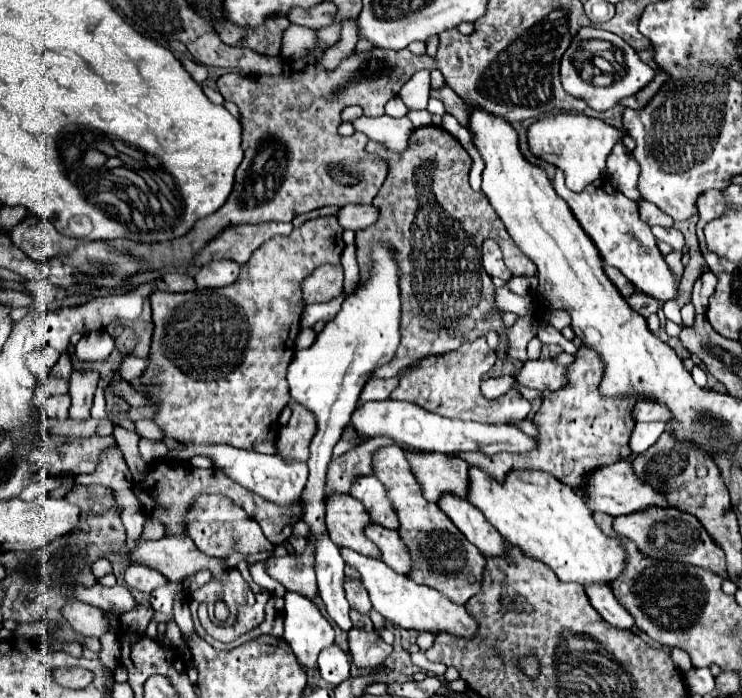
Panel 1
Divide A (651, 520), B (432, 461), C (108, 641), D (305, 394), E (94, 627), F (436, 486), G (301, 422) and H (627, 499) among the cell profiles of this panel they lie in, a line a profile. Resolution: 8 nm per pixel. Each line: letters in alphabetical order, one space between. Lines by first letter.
A
B F
C
D
E
G
H

